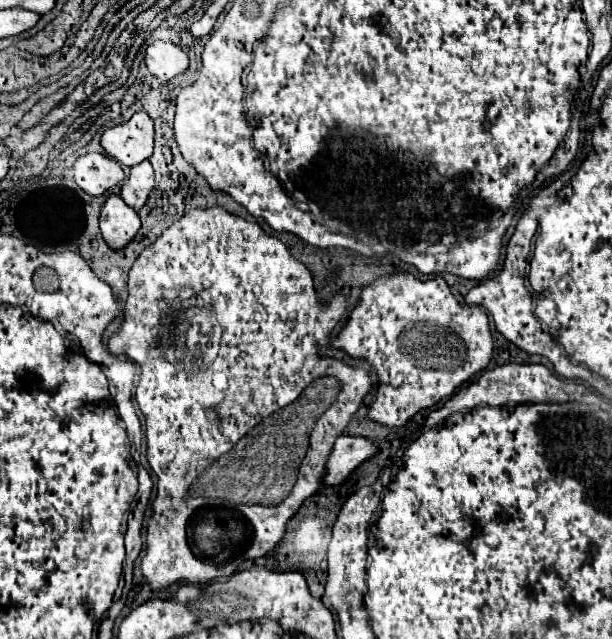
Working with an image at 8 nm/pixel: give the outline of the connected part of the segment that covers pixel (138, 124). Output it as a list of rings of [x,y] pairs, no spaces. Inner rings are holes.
[[[145,112],[103,132],[101,146],[123,166],[135,166],[153,154],[153,120]]]

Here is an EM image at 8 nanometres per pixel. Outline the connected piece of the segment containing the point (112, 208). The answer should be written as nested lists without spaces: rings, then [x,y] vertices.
[[[109,196],[101,212],[101,236],[113,248],[125,248],[139,232],[141,220],[133,208],[129,208],[121,196]]]

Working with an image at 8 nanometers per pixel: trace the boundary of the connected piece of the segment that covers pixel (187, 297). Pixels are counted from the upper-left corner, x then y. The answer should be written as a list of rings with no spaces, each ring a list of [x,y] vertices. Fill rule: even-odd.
[[[219,206],[187,212],[135,260],[129,270],[125,322],[121,330],[111,336],[109,352],[135,360],[143,372],[137,386],[137,404],[145,416],[147,460],[157,474],[157,496],[153,500],[153,518],[147,528],[147,554],[141,560],[141,570],[153,590],[181,580],[207,584],[213,578],[229,578],[243,560],[271,552],[281,540],[287,520],[299,510],[305,498],[319,490],[335,438],[341,436],[365,394],[373,388],[373,374],[367,366],[347,366],[341,360],[345,354],[329,348],[333,328],[349,316],[357,303],[351,298],[351,290],[345,288],[345,293],[349,294],[335,294],[333,300],[321,308],[317,304],[311,272],[291,258],[283,242],[265,234],[259,224],[237,218]],[[319,378],[335,378],[339,394],[315,422],[307,456],[299,468],[299,478],[281,504],[233,504],[187,496],[187,488],[195,484],[195,476],[199,476],[207,464],[213,464],[219,456],[227,454],[247,432],[251,432],[251,428],[255,428],[255,424],[261,424],[273,412],[295,402],[299,394]]]

